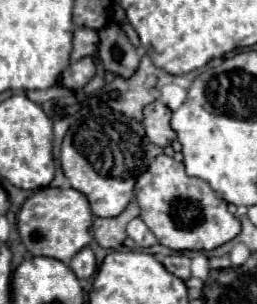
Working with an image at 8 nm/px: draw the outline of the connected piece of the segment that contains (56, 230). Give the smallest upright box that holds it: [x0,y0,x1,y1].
[18,187,92,263]

